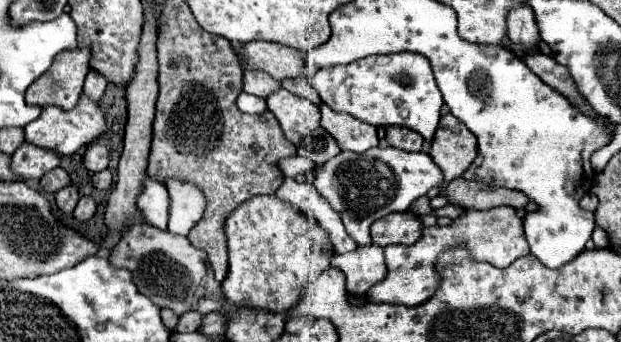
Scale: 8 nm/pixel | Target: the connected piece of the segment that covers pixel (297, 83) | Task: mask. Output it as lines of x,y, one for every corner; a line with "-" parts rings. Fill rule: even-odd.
300,76
300,78
292,78
292,80
284,80
282,86
286,86
288,92
296,94
296,96
302,96
310,102
314,102
314,106
322,106
322,100
318,96
318,92
310,86
310,80
306,76

